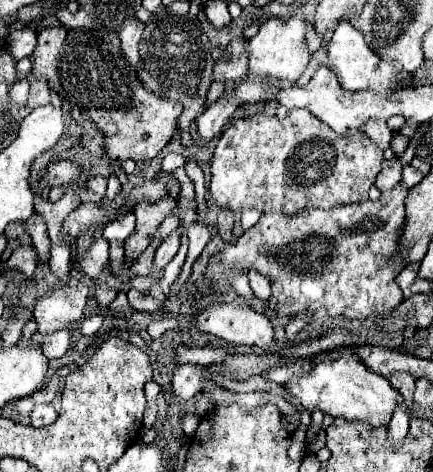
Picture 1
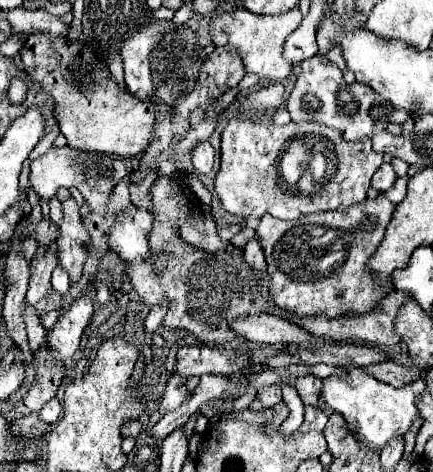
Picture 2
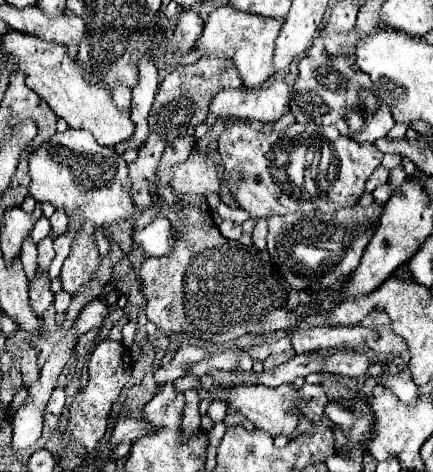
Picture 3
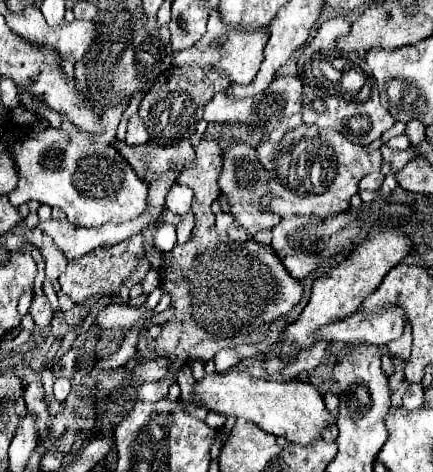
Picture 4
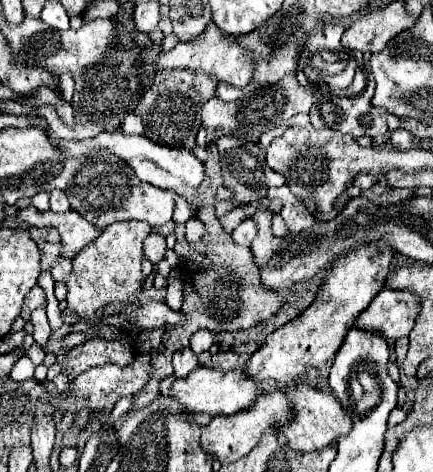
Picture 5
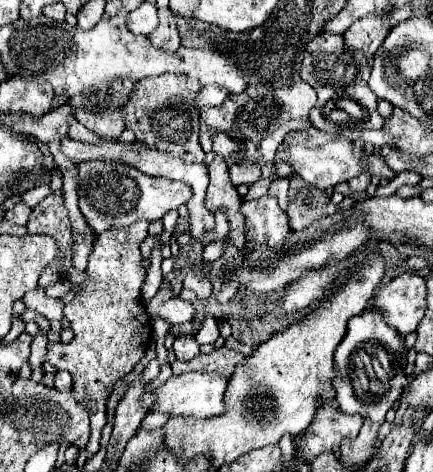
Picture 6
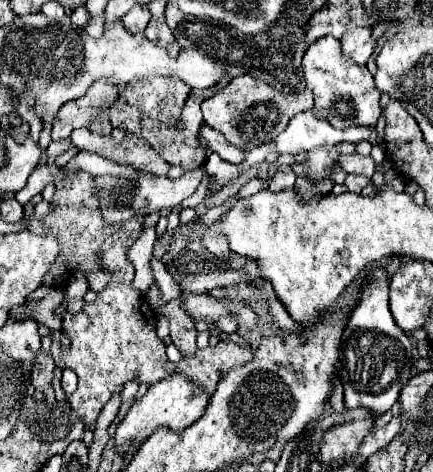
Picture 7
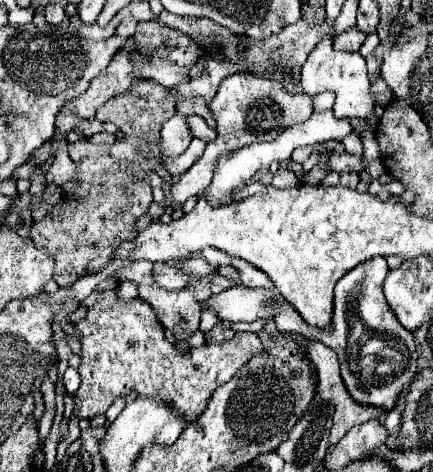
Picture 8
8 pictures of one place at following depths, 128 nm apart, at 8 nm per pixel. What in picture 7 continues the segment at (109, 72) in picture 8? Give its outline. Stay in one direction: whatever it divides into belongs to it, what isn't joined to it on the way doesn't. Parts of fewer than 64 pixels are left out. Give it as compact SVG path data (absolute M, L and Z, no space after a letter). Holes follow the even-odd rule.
M94 82L88 92L64 104L58 112L58 118L54 120L52 126L52 140L64 140L70 138L70 132L74 128L84 128L88 126L102 108L112 106L112 102L118 98L118 88L108 84L108 82Z

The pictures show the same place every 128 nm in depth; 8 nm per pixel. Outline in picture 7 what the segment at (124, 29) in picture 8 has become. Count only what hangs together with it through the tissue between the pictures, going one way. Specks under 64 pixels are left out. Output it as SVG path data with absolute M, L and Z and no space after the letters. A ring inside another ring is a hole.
M136 4L136 6L122 18L122 22L124 22L126 30L132 32L132 34L144 32L144 28L146 28L148 22L150 22L150 10L148 10L148 6Z

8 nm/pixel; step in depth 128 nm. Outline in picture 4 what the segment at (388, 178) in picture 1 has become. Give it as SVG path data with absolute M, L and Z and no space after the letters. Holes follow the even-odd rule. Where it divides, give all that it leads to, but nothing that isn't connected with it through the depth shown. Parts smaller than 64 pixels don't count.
M372 172L360 180L360 190L378 190L382 186L382 182L384 182L384 174Z

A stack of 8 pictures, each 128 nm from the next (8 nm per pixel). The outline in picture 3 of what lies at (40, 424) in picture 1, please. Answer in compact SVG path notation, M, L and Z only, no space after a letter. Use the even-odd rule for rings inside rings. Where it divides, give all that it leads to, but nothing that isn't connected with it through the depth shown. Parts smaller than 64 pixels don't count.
M56 388L56 390L52 392L48 404L46 404L46 412L50 412L50 414L60 414L62 408L64 408L64 400L66 400L64 390L62 390L62 388Z

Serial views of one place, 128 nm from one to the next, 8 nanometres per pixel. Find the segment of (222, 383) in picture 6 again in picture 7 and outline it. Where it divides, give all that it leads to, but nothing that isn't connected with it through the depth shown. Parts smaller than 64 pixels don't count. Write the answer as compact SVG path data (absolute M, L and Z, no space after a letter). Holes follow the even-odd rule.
M172 374L172 376L164 378L162 382L150 386L150 390L140 400L136 400L134 406L128 410L126 418L120 422L120 426L116 430L116 436L114 436L116 446L124 448L128 452L128 450L132 450L132 446L138 438L150 436L160 426L172 428L176 432L188 428L204 414L204 408L208 406L210 396L212 394L204 392L204 388L196 388L196 384L192 386L192 380L186 380L186 376Z

